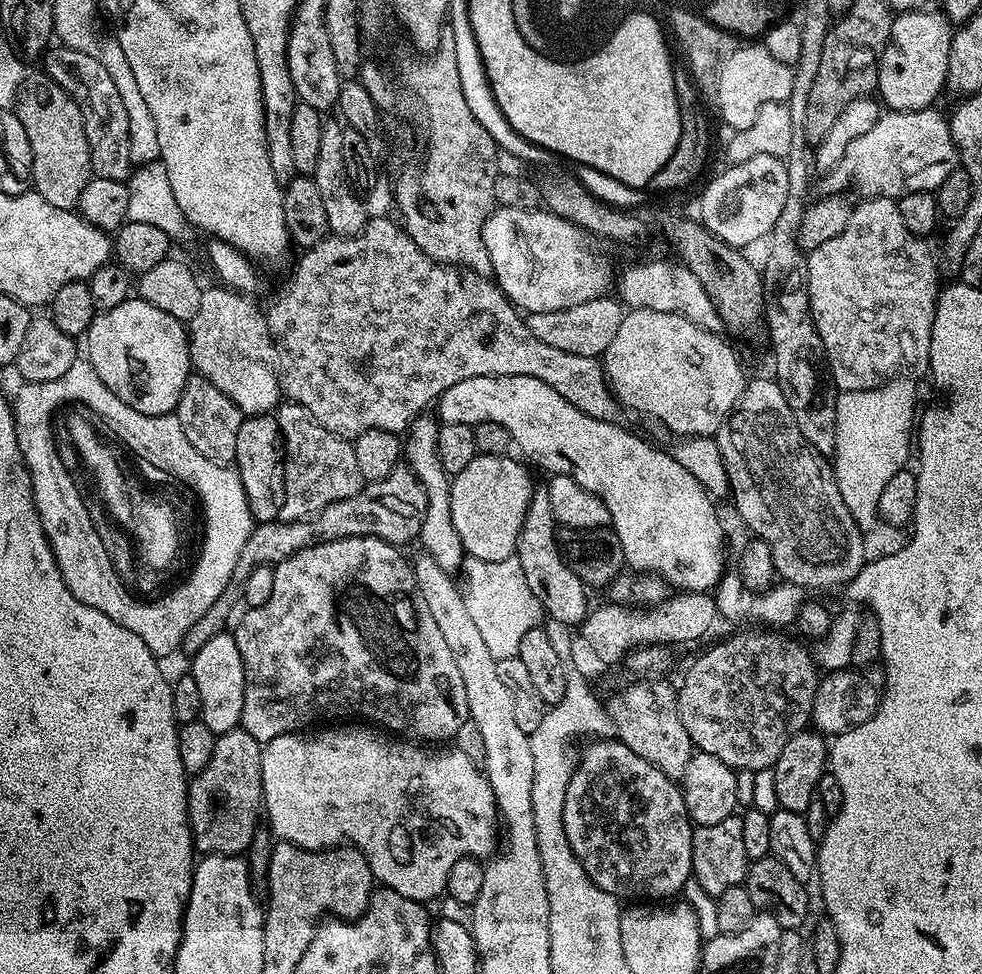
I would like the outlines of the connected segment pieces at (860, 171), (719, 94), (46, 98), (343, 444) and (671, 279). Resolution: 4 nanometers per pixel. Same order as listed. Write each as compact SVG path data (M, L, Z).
M935 107L913 112L881 111L878 122L874 122L862 138L854 138L854 142L846 146L846 154L842 154L836 167L823 177L823 191L840 194L852 184L853 190L861 192L859 195L864 198L899 198L915 192L935 192L946 182L946 174L958 167L949 117L936 111Z
M748 42L743 46L737 46L732 53L725 57L720 68L719 80L716 86L714 101L720 107L720 116L726 123L732 127L733 133L746 130L746 126L754 123L754 118L758 118L758 110L762 110L762 106L767 104L783 104L791 96L791 84L793 76L793 65L778 62L778 58L774 58L770 54L770 50L766 50L763 43Z
M28 74L20 83L14 111L18 122L22 122L22 130L26 130L26 138L30 138L32 188L39 196L46 198L46 202L50 202L50 206L75 209L82 198L82 190L86 190L86 186L94 178L92 159L90 158L90 142L86 138L86 126L82 118L82 110L78 110L78 102L51 76Z
M284 402L275 409L274 415L284 439L284 501L280 520L294 523L311 517L331 503L341 502L360 492L366 481L352 449L352 440L326 430L306 410L306 406Z
M644 260L641 264L630 265L621 276L619 273L618 288L620 284L620 296L625 300L623 303L629 309L649 308L676 312L679 316L685 316L690 322L711 329L712 323L717 323L718 320L712 299L706 294L702 282L694 278L694 274L687 266L680 262L675 263L671 264L668 260Z

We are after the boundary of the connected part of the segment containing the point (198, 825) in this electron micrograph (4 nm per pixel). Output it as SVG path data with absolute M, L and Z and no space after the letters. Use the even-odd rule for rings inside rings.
M242 727L235 728L229 732L221 732L214 742L214 755L210 757L210 762L206 762L206 770L202 770L198 775L191 777L188 785L188 825L192 831L192 847L197 853L211 854L213 856L238 856L247 853L248 847L252 844L252 839L256 836L258 825L262 820L262 762L260 761L261 741L254 738L254 734L250 734Z

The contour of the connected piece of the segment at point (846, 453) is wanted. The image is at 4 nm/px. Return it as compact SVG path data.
M900 374L895 378L889 378L884 383L878 385L877 388L867 388L861 392L840 392L835 397L836 406L836 450L831 457L830 463L834 469L834 475L838 482L838 494L842 494L842 502L846 502L846 510L850 510L850 518L854 518L854 522L859 526L861 532L868 534L875 524L880 520L880 511L878 510L878 498L882 498L882 490L886 490L886 482L890 482L890 478L894 478L894 474L905 471L908 460L908 451L914 448L914 425L918 420L918 408L916 412L916 384L912 380L907 380L907 375Z

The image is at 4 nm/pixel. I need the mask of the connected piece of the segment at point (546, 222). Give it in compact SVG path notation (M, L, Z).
M497 207L484 227L486 254L490 256L491 275L494 283L504 292L504 297L515 304L521 313L553 312L582 302L601 299L608 287L613 287L614 272L604 265L604 260L591 248L590 237L583 228L558 218L554 213L540 208L518 210Z

